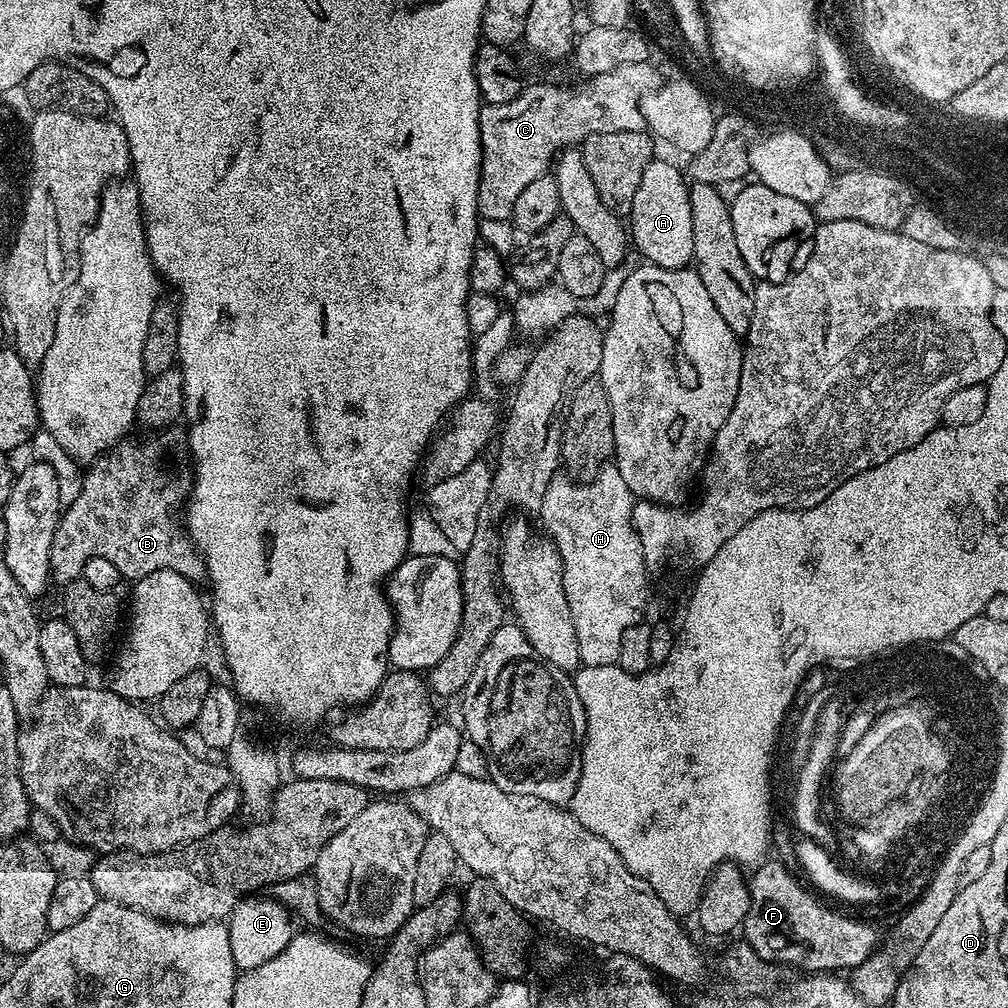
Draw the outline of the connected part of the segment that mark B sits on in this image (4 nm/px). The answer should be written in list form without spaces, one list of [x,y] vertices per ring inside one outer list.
[[[173,426],[157,431],[155,434],[148,434],[145,440],[132,440],[125,438],[119,444],[109,448],[103,456],[91,461],[83,473],[84,481],[78,496],[74,502],[65,507],[60,513],[60,521],[54,530],[54,542],[50,546],[50,570],[52,571],[50,580],[53,585],[64,586],[69,583],[70,578],[75,577],[83,569],[85,562],[90,558],[106,558],[120,572],[125,581],[135,582],[146,578],[146,574],[154,574],[154,570],[174,570],[174,574],[182,574],[182,578],[193,582],[200,582],[205,579],[206,569],[204,567],[204,557],[196,549],[191,538],[182,523],[182,513],[187,505],[189,496],[192,495],[192,481],[194,479],[194,465],[192,463],[192,452],[188,449],[188,437],[183,431],[179,432],[179,427]]]

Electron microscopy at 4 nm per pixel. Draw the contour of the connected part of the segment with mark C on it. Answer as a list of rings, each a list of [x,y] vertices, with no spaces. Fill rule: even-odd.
[[[646,62],[631,64],[608,74],[598,74],[587,82],[580,82],[577,88],[555,88],[552,84],[529,83],[524,91],[510,102],[484,104],[480,110],[480,141],[482,142],[482,162],[480,163],[480,185],[478,186],[478,210],[481,220],[511,220],[514,202],[518,194],[534,182],[534,178],[545,175],[553,167],[557,156],[566,148],[583,144],[590,134],[610,134],[618,130],[645,131],[644,115],[640,109],[640,99],[647,92],[660,87],[662,76]]]

